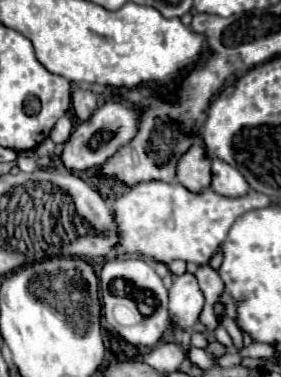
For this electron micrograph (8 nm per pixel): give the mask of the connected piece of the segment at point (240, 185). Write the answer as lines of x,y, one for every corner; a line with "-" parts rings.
214,158
212,160
212,190
216,190
220,196
226,196
226,198
240,198
248,194
250,186
236,168
226,164
224,160

